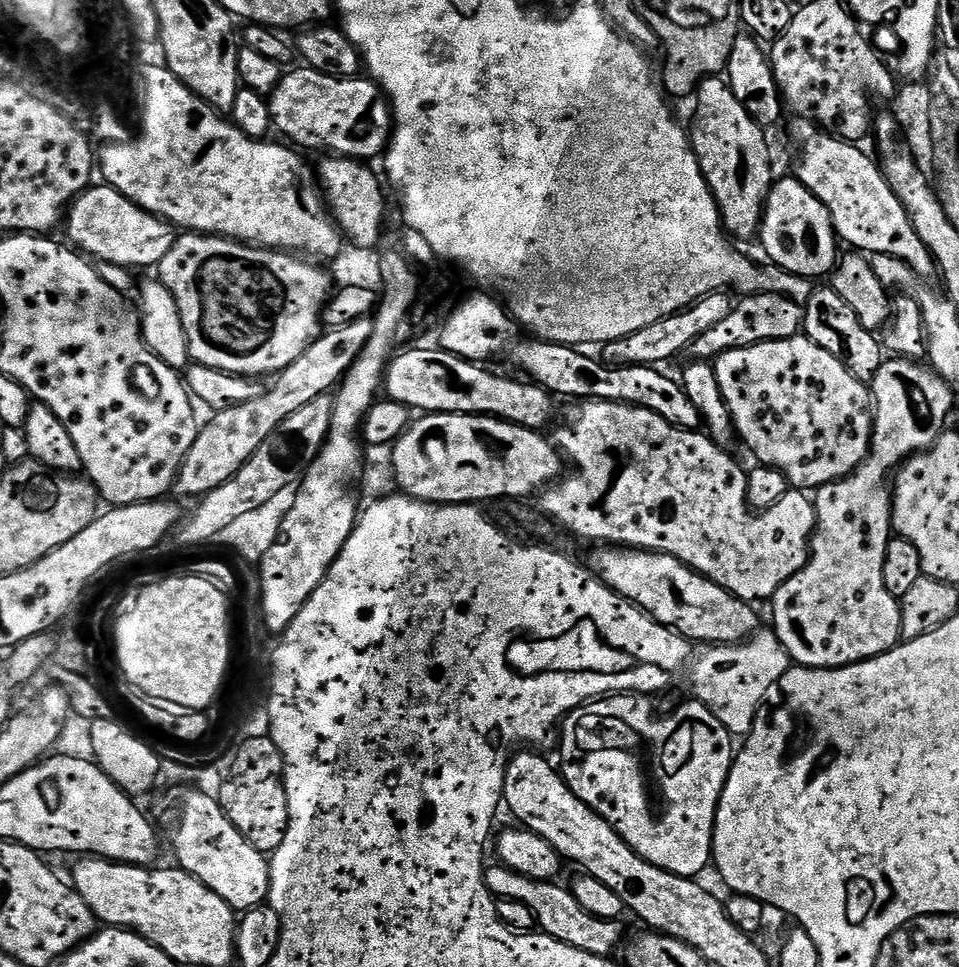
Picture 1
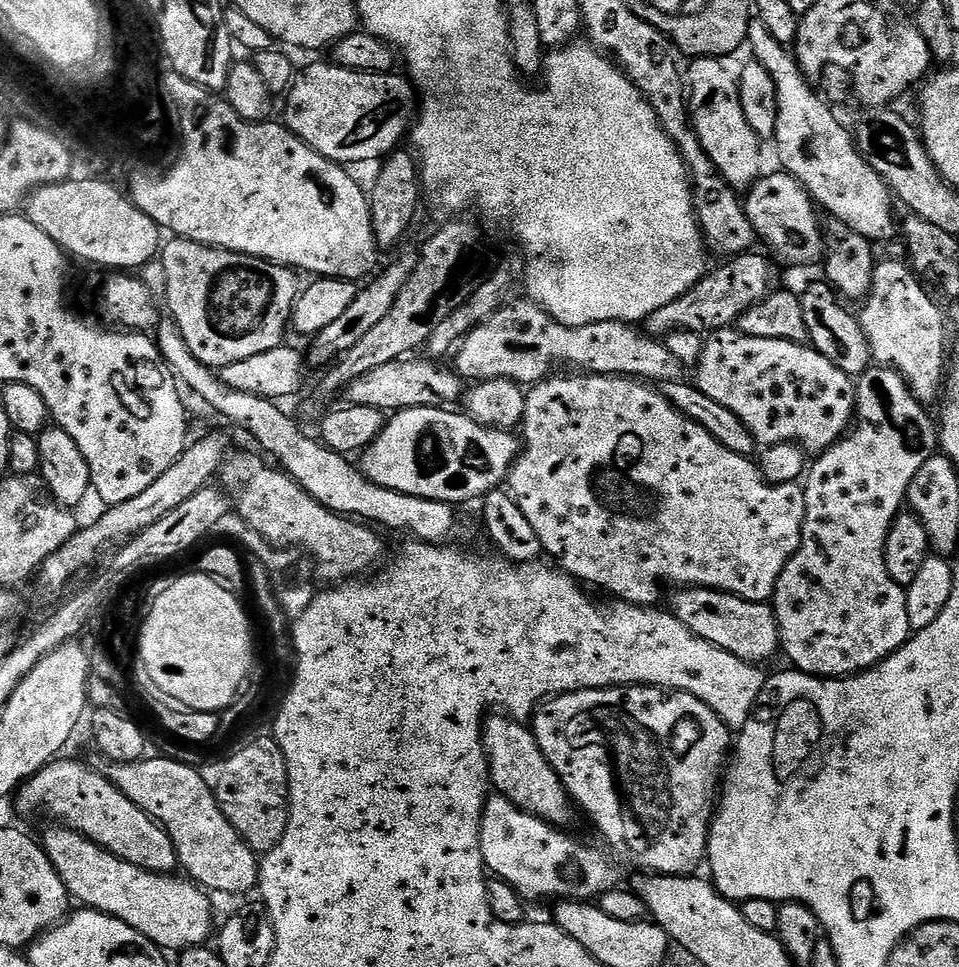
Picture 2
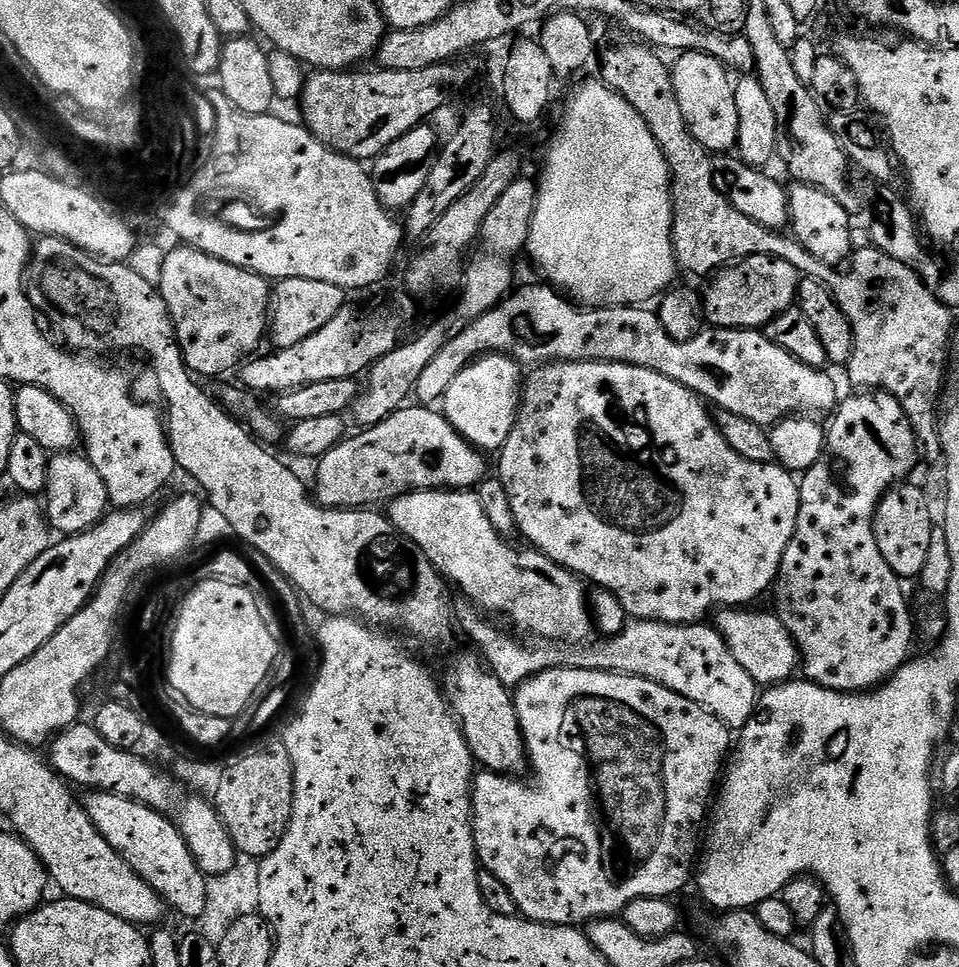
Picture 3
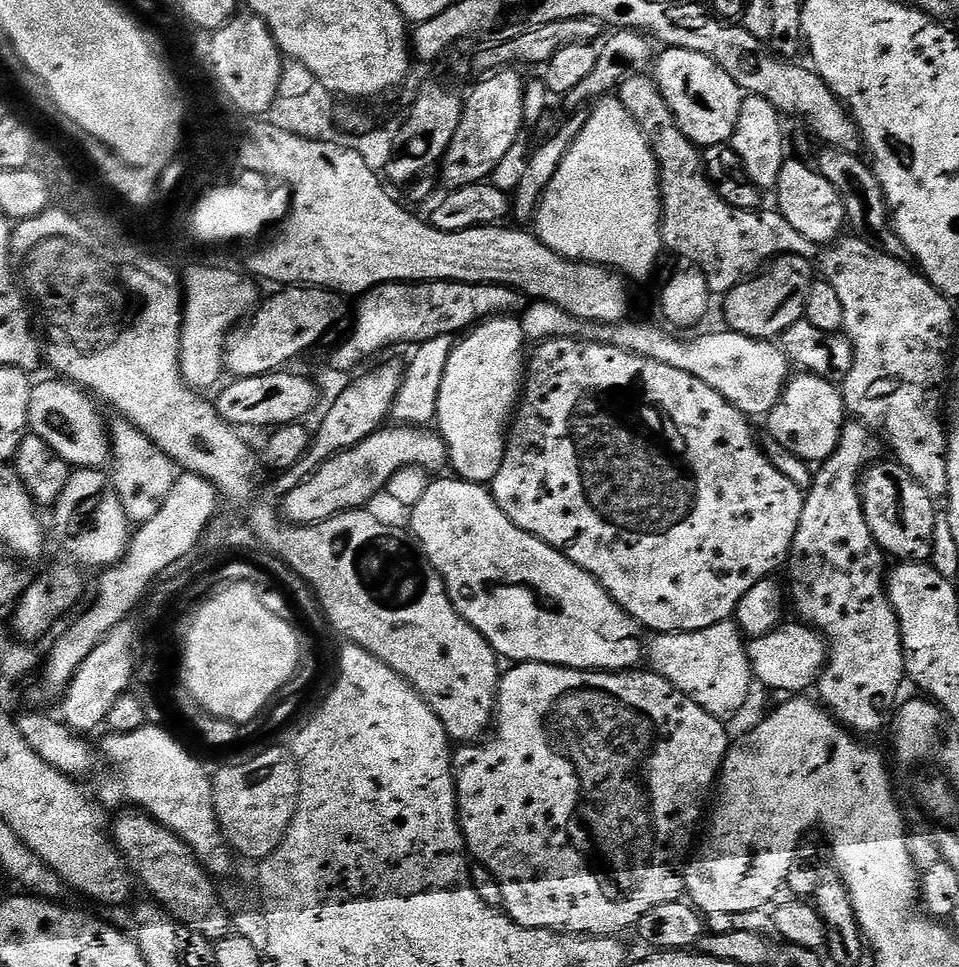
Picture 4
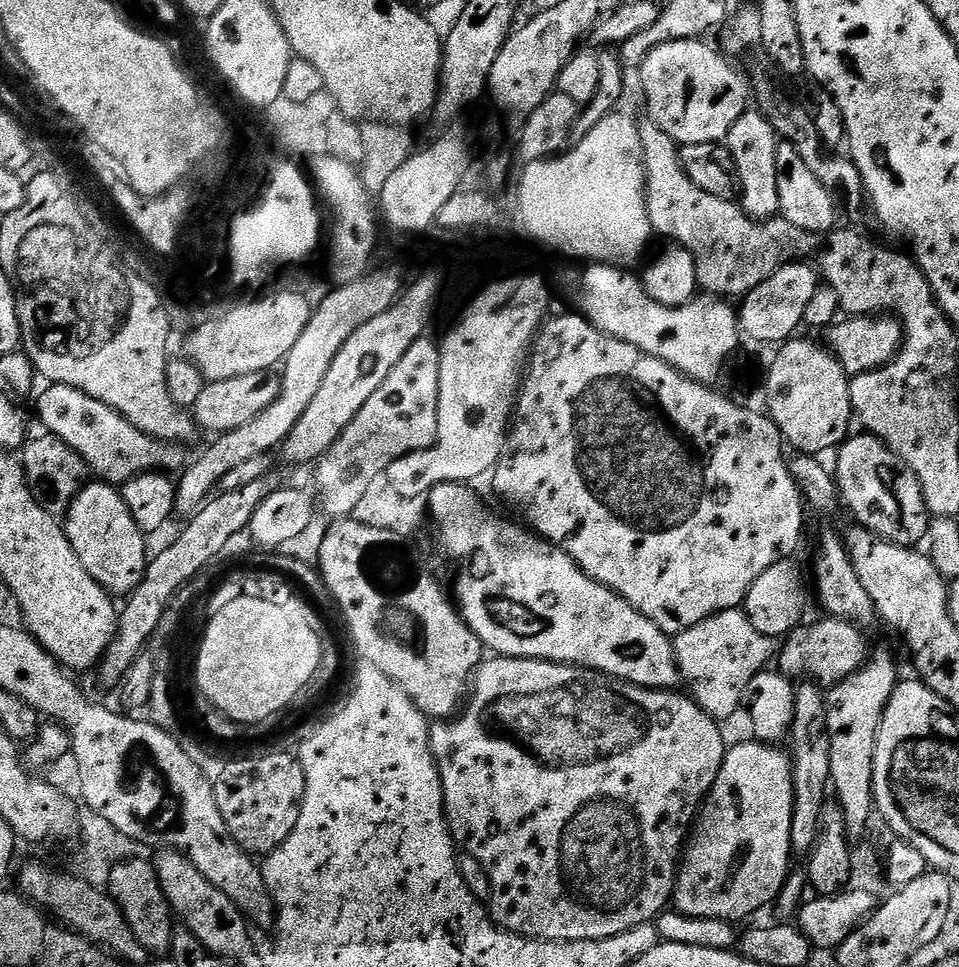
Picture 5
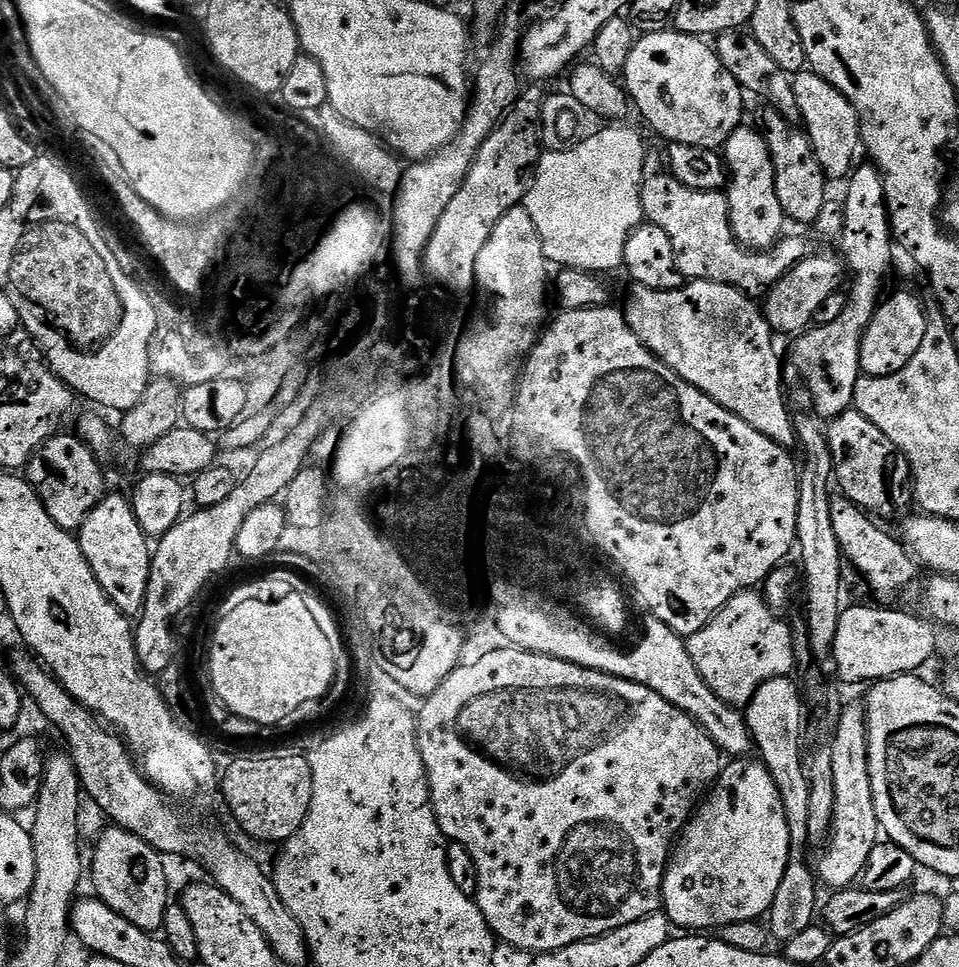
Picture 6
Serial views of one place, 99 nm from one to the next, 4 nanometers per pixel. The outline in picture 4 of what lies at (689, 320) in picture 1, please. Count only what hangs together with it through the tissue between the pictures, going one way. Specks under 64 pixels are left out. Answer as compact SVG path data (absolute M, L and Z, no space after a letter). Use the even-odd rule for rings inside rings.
M778 256L763 270L744 280L723 297L724 320L729 329L755 340L775 341L794 322L804 319L814 265L801 256Z

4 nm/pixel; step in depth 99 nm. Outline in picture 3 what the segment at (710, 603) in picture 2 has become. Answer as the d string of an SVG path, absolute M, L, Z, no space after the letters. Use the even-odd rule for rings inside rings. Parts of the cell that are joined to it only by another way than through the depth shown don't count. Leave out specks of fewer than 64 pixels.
M747 607L721 608L715 613L714 627L730 646L734 658L754 678L757 686L775 686L791 681L797 675L801 663L800 649L786 626L771 611L748 612Z

